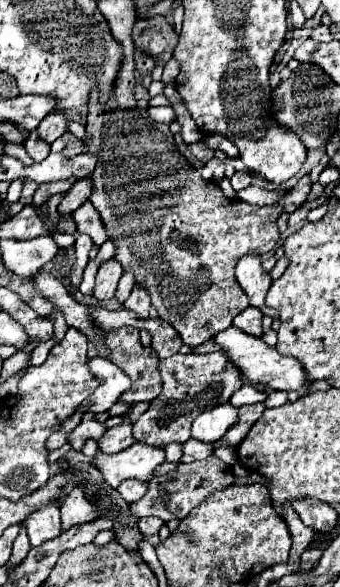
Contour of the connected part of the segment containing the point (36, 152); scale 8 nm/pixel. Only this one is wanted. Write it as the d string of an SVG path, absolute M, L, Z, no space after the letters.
M33 132L33 134L29 134L29 138L27 138L27 142L25 142L25 150L27 150L27 154L29 154L35 162L41 162L41 160L45 160L47 154L49 154L49 144L37 140L37 136L35 136L35 132Z

